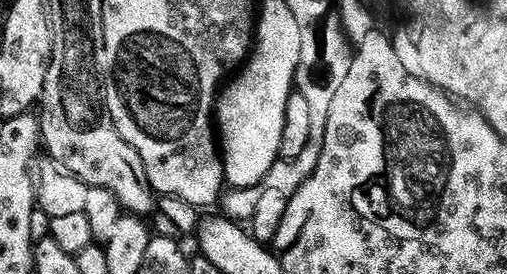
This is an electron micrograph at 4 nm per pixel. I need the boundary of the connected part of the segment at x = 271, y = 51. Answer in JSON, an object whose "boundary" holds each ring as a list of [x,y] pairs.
{"boundary":[[[297,22],[256,24],[252,47],[244,63],[221,85],[216,97],[216,136],[220,141],[222,174],[225,183],[231,189],[261,185],[269,168],[279,159],[285,106],[288,103],[290,92],[295,87],[295,72],[300,58],[300,42],[301,27],[297,25]]]}

